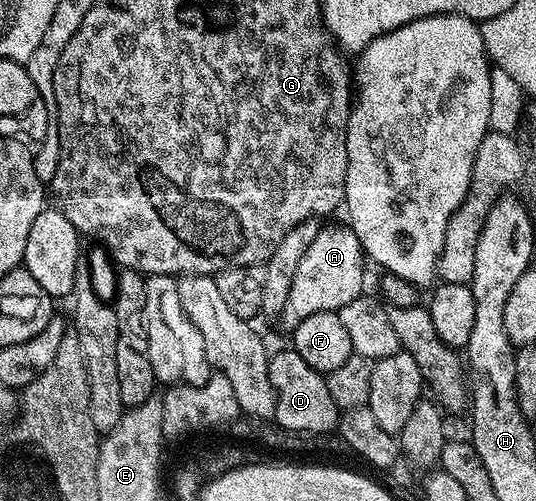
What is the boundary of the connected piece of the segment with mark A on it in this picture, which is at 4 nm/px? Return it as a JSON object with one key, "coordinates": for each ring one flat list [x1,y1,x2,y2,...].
{"coordinates":[[343,222,321,226,318,237,310,241,310,249,302,253,298,269,294,272,294,285,286,297,278,322,285,329,297,327,310,313,339,312,342,305,350,305,365,290,364,263,366,256,352,228]]}

